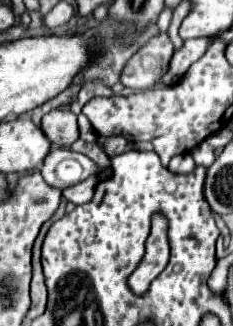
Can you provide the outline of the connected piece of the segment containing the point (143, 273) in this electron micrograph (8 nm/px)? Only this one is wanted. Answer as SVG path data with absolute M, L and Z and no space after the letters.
M155 213L155 217L151 217L151 233L147 237L145 249L147 251L141 265L129 279L129 287L137 295L145 293L149 283L167 267L171 257L171 247L167 241L167 219L163 217L163 213Z

